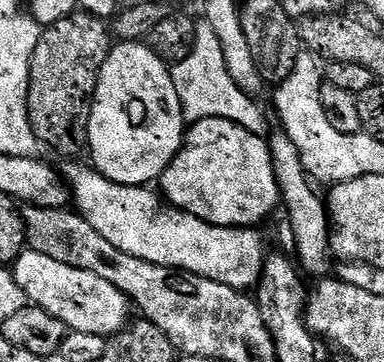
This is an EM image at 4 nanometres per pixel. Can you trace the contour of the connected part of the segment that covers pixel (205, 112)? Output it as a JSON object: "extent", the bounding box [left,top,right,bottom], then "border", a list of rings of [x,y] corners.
{"extent":[172,23,267,135],"border":[[[202,23],[195,28],[192,51],[173,66],[172,72],[176,95],[180,95],[182,104],[183,122],[228,119],[253,133],[262,135],[267,132],[265,111],[228,75],[228,63],[224,63],[224,51],[220,51],[220,39],[216,39],[216,31],[212,31],[210,25]]]}

